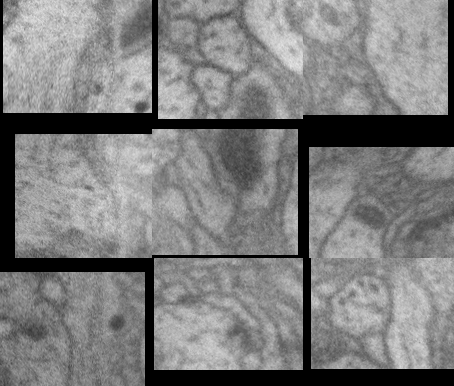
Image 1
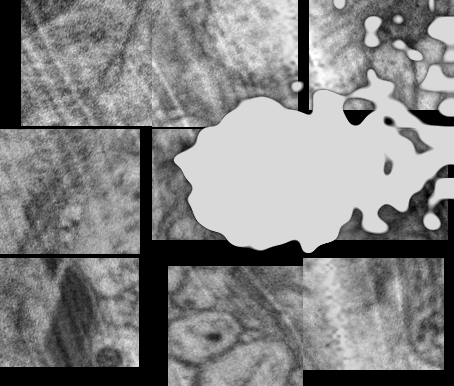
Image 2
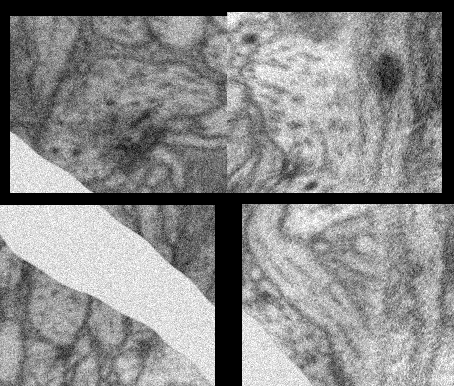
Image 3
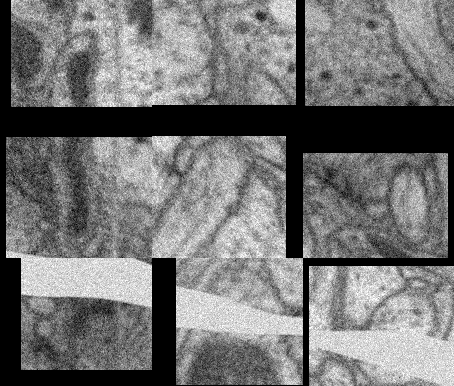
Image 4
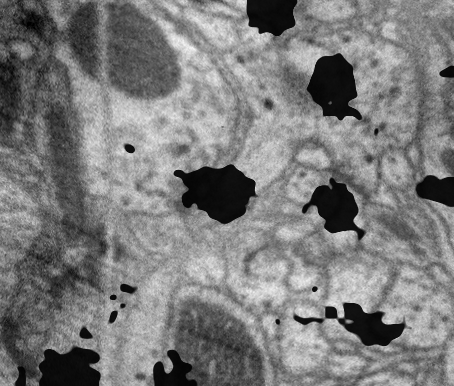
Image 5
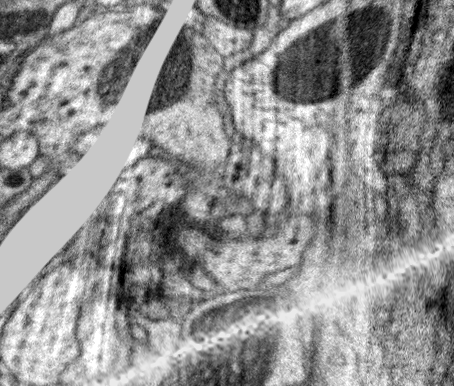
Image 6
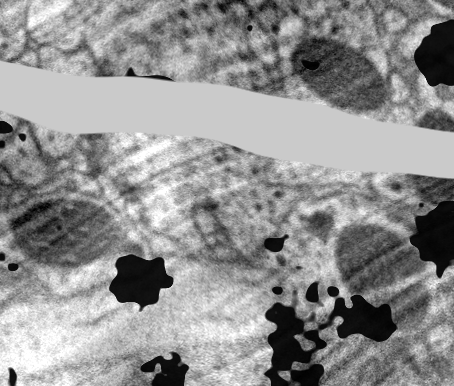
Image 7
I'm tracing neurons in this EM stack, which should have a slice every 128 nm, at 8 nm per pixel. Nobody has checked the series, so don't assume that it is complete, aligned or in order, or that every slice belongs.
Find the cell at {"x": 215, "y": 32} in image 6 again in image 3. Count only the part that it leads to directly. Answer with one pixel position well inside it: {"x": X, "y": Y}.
{"x": 246, "y": 38}

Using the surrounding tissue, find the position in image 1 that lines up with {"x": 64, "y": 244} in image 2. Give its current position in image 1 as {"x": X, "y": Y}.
{"x": 101, "y": 81}

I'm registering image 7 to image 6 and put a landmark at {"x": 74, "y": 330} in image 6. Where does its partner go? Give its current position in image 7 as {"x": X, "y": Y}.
{"x": 86, "y": 44}

